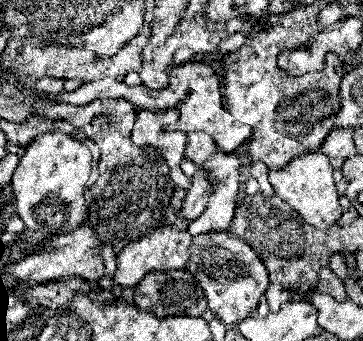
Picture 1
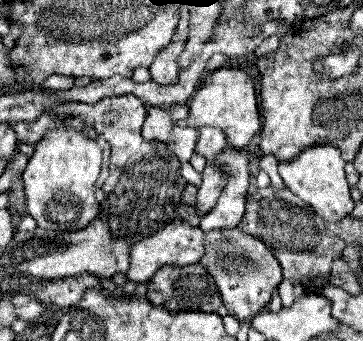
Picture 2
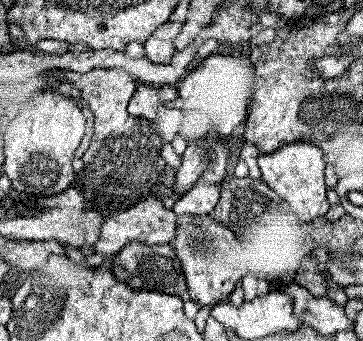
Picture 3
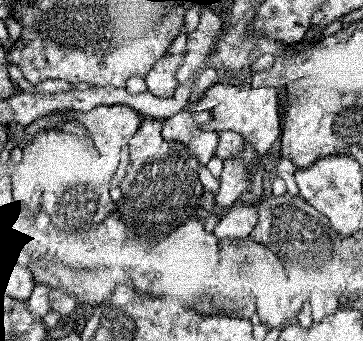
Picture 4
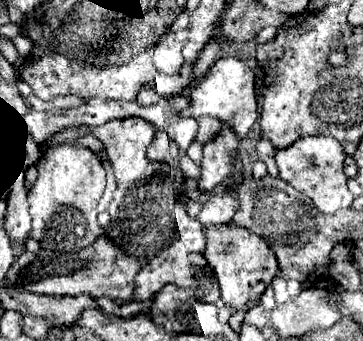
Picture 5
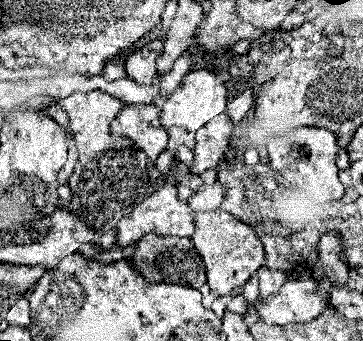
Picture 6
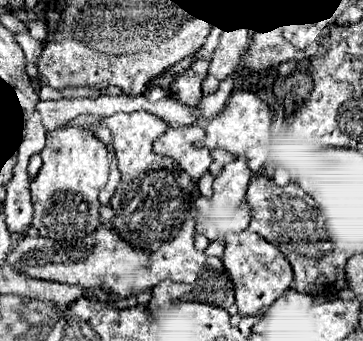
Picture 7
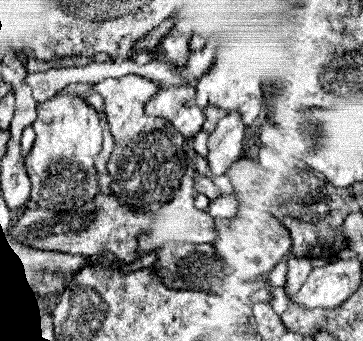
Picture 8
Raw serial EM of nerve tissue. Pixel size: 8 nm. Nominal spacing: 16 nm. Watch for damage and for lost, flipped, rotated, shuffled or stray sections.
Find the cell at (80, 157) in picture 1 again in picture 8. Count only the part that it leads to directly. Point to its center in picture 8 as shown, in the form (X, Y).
(61, 167)

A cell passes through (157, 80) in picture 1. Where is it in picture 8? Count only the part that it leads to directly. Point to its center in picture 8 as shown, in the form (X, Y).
(176, 45)

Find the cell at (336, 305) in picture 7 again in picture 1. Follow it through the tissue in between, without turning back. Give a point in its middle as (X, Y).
(295, 323)

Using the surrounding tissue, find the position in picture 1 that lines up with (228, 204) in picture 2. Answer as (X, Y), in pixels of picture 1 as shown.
(217, 209)

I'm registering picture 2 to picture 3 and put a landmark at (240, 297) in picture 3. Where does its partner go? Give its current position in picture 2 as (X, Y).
(278, 306)

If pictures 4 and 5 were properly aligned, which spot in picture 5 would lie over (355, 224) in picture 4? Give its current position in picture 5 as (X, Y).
(338, 204)

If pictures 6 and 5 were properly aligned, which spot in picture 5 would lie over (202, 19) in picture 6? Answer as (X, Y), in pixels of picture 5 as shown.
(226, 6)

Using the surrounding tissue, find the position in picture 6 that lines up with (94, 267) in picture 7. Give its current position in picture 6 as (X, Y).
(54, 247)

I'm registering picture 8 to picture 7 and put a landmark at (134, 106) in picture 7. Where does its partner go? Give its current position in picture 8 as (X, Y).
(122, 70)

